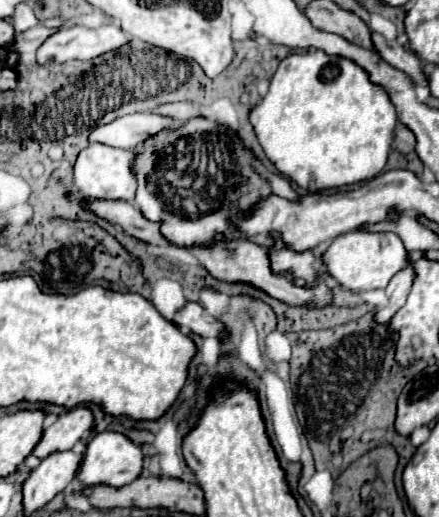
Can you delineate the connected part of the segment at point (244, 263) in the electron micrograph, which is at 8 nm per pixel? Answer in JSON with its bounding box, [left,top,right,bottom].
[187,235,333,307]

